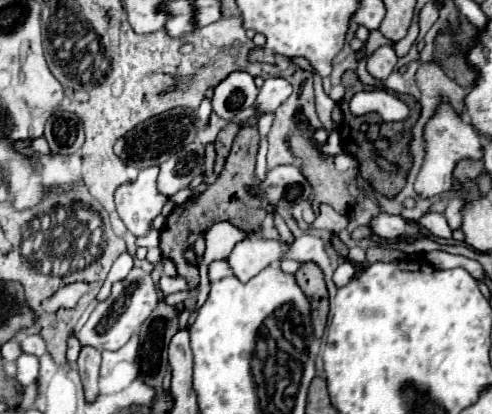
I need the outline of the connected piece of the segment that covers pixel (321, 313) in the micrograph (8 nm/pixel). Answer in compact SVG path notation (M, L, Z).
M305 263L295 273L295 279L301 285L301 289L305 291L307 299L311 301L313 321L315 321L315 327L319 329L317 333L321 333L325 329L327 313L329 313L329 297L327 297L327 287L325 287L325 281L323 281L323 273L321 273L317 263Z

